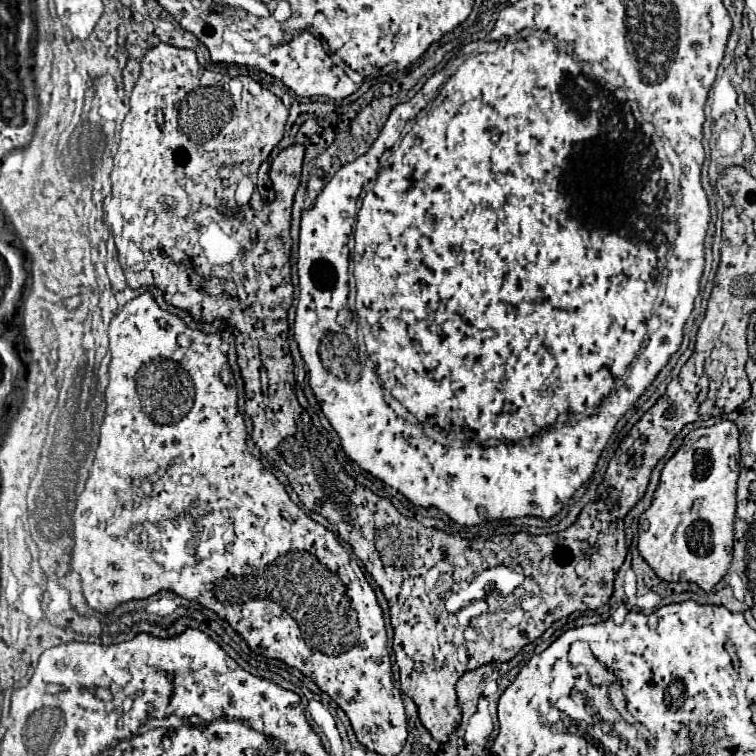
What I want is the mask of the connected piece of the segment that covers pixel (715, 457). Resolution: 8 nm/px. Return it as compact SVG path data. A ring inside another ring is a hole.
M722 420L710 428L698 428L688 434L682 448L666 462L652 506L644 512L648 532L638 532L638 550L658 578L668 582L696 582L702 590L712 590L732 564L732 538L736 516L736 482L740 466L740 432L734 422Z

